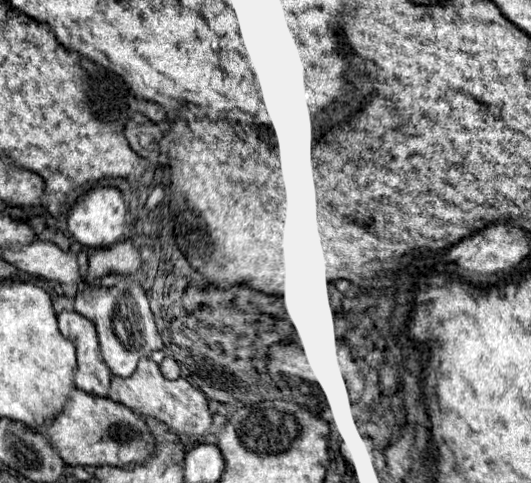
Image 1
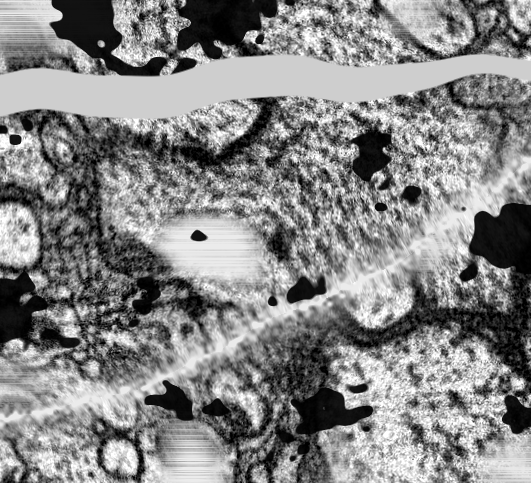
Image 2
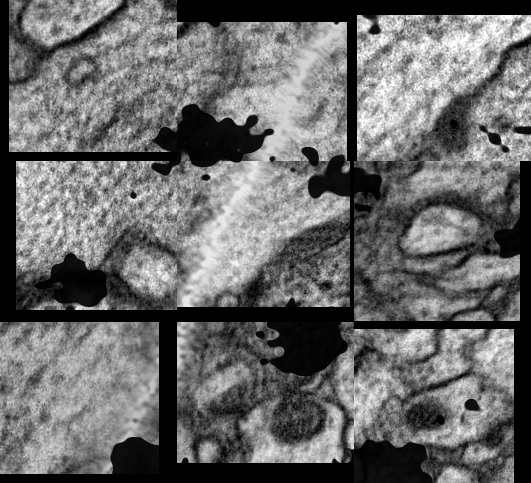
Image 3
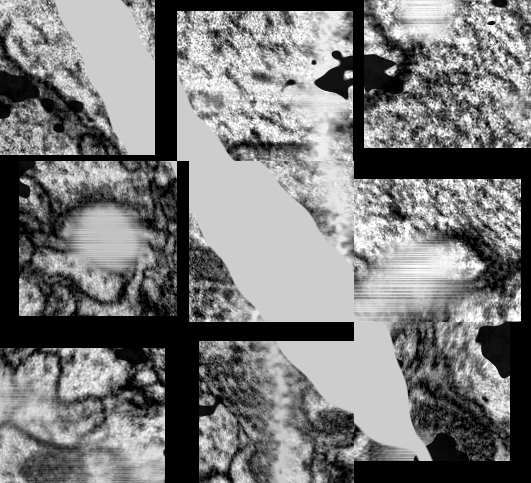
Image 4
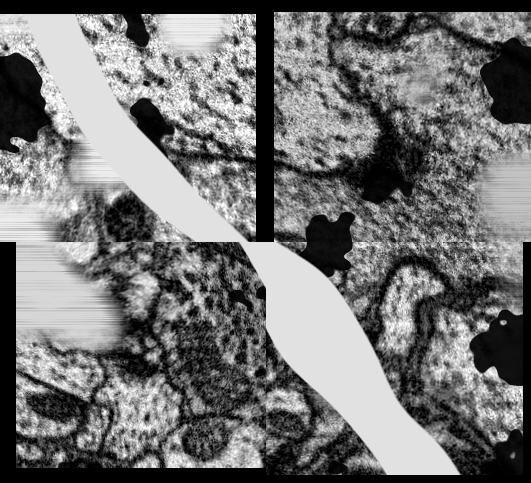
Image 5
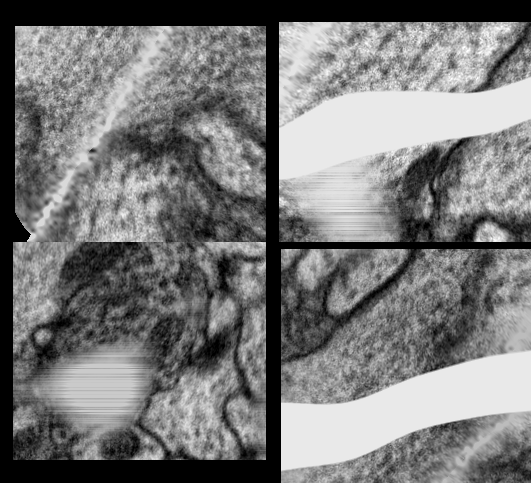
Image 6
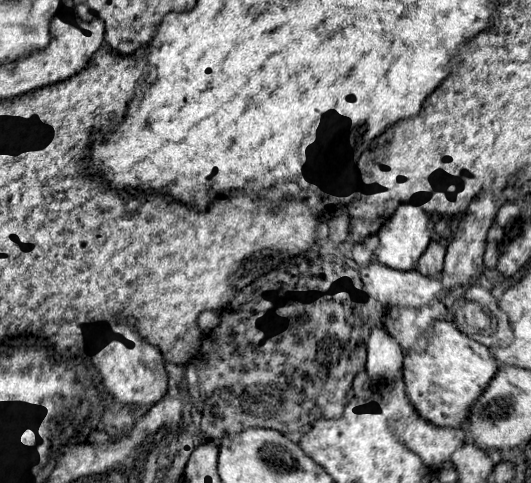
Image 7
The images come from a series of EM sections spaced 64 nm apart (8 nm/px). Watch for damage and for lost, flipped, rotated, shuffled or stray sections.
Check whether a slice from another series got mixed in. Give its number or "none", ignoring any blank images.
none

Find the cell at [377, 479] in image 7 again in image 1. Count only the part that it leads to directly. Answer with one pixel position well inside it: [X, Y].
[181, 404]

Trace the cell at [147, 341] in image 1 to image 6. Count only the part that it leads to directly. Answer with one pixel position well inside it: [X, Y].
[248, 281]

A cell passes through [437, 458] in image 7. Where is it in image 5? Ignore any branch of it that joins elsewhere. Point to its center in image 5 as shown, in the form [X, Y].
[97, 418]

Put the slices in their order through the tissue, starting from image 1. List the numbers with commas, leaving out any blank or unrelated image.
1, 2, 3, 4, 5, 6, 7

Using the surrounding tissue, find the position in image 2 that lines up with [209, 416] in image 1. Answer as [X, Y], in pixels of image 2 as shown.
[133, 410]

